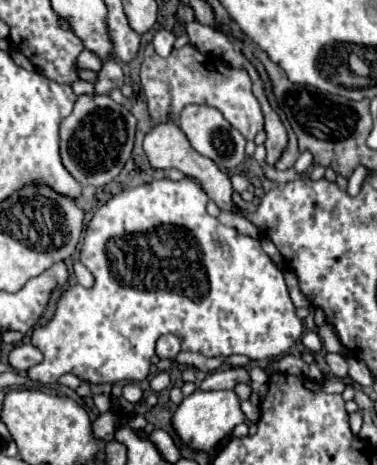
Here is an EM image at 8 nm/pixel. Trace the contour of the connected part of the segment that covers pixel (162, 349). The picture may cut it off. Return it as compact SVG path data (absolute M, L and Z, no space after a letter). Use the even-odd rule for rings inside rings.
M164 335L156 341L156 355L160 359L174 359L180 353L180 339L176 335Z

